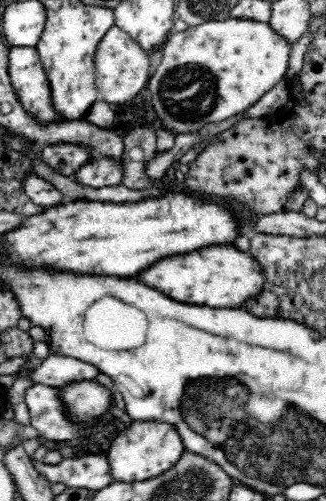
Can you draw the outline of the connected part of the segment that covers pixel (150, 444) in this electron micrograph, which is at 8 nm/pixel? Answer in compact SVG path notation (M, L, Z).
M134 421L112 439L106 456L113 482L138 482L153 479L169 471L185 451L181 434L177 433L177 428L173 424L159 421Z

